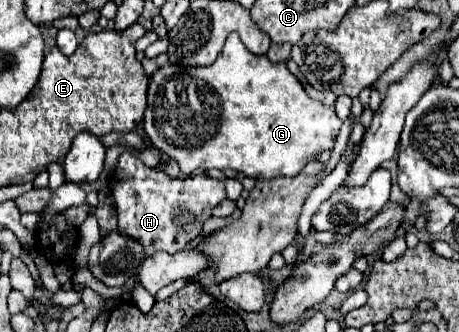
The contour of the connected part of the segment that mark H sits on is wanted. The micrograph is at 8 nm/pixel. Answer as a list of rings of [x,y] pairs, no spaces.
[[[125,150],[119,156],[111,180],[111,196],[119,218],[119,234],[137,240],[143,246],[145,256],[151,256],[159,250],[175,254],[183,250],[195,236],[199,236],[203,222],[211,216],[211,210],[225,200],[225,186],[221,180],[205,174],[171,178],[163,172],[163,168],[149,168],[131,150]]]

